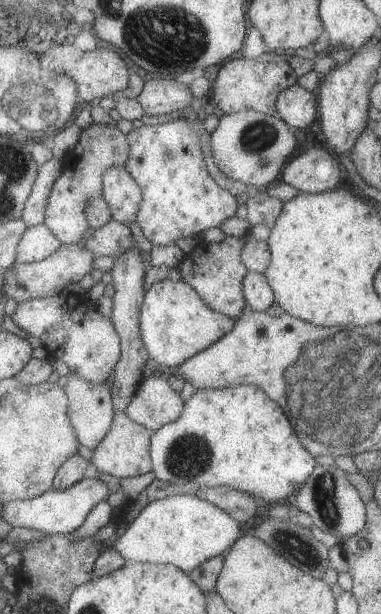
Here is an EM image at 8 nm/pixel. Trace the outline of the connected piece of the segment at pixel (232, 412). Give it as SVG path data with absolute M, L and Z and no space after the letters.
M239 385L222 389L197 389L187 400L179 418L173 422L164 424L151 435L150 449L151 462L154 464L152 468L153 474L164 483L173 483L174 485L193 483L197 488L228 486L236 491L251 495L255 500L263 500L263 502L269 504L269 506L273 503L289 501L295 492L300 489L300 486L307 480L307 477L316 465L314 456L311 456L311 454L301 446L296 432L293 432L289 421L286 419L285 411L274 400L269 400L269 397L260 388L253 385Z

